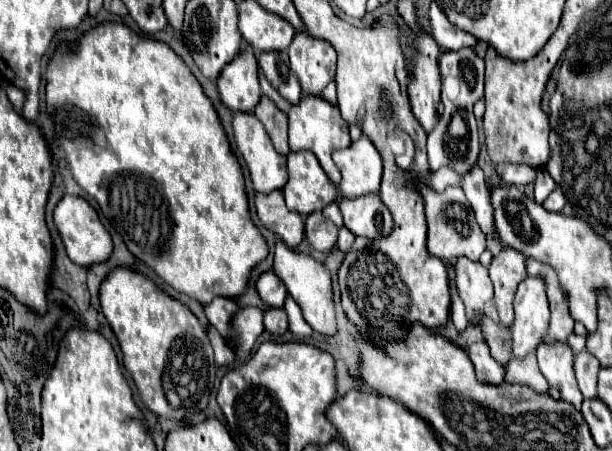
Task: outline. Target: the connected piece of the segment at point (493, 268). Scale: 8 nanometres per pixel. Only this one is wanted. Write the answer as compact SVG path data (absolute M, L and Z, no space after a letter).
M504 247L490 263L490 279L494 283L494 301L498 307L500 323L504 327L512 325L514 311L512 299L518 283L526 277L526 257L510 247Z

